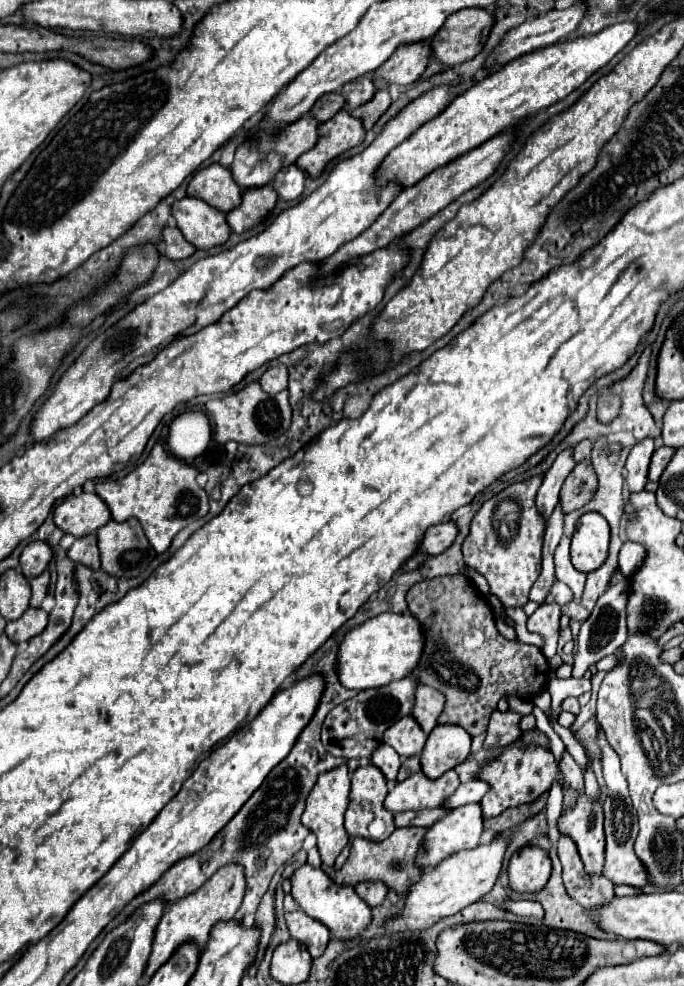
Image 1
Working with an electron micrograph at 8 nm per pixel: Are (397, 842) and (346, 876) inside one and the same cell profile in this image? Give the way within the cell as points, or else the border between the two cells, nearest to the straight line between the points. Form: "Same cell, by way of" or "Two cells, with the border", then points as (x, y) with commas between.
Same cell, by way of (376, 868)

